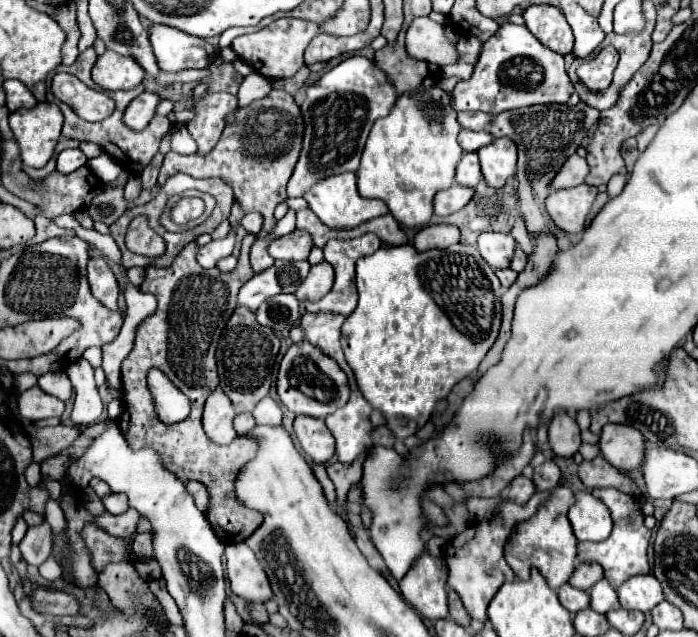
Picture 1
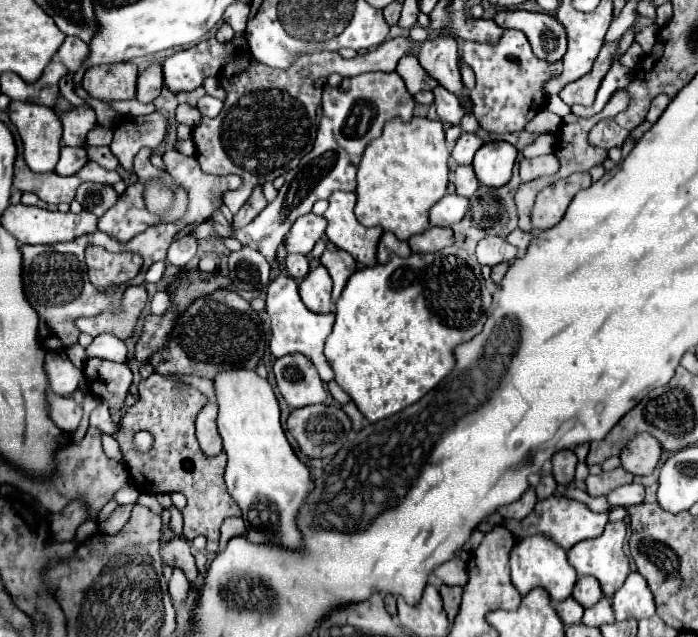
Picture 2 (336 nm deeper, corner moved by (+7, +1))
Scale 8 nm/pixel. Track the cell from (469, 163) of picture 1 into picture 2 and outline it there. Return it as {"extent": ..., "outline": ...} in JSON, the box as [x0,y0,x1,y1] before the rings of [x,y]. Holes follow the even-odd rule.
{"extent":[452,165,478,197],"outline":[[[456,165],[452,173],[452,183],[456,185],[456,193],[464,197],[472,197],[478,189],[478,179],[474,175],[472,165]]]}

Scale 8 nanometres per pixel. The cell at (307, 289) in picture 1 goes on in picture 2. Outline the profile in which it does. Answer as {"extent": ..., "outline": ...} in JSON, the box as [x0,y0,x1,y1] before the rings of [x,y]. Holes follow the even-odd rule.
{"extent":[300,265,332,313],"outline":[[[322,265],[314,267],[300,281],[300,297],[304,305],[314,313],[328,313],[332,309],[330,293],[332,293],[332,281]]]}

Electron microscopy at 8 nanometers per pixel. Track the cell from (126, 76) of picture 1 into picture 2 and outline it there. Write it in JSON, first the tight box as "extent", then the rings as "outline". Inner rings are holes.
{"extent":[82,63,138,101],"outline":[[[134,63],[96,65],[84,73],[82,85],[90,93],[90,97],[102,101],[134,99],[136,77],[138,77],[138,67]]]}

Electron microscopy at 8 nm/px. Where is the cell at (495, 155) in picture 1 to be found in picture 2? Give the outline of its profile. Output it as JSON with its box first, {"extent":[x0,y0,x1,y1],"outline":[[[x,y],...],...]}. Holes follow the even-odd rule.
{"extent":[474,141,516,187],"outline":[[[488,141],[474,155],[474,171],[480,185],[502,187],[512,177],[512,167],[516,161],[516,147],[506,141]]]}

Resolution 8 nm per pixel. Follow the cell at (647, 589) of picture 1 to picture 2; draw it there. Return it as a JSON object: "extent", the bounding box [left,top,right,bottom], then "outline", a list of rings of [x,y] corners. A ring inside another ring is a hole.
{"extent":[612,573,656,621],"outline":[[[630,573],[626,583],[612,597],[616,621],[646,619],[656,613],[654,597],[648,589],[646,579],[640,573]]]}

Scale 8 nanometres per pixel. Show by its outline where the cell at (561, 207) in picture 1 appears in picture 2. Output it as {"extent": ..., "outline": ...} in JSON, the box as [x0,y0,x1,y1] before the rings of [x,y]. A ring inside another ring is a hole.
{"extent":[532,173,590,231],"outline":[[[574,173],[568,179],[556,181],[554,185],[542,189],[536,197],[536,205],[532,211],[532,225],[540,231],[546,231],[562,221],[572,197],[580,191],[590,187],[588,173]]]}

